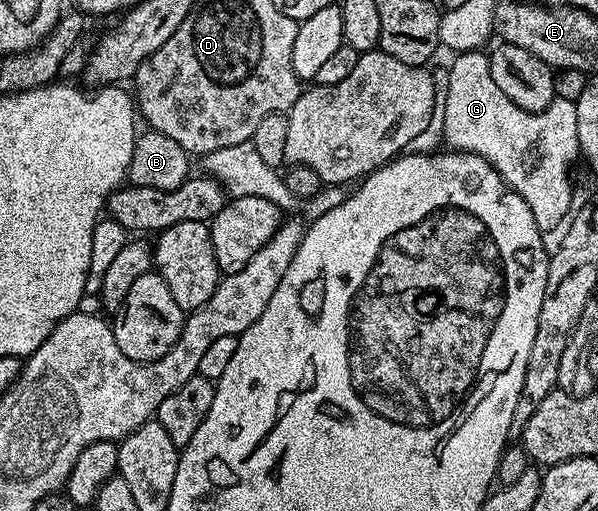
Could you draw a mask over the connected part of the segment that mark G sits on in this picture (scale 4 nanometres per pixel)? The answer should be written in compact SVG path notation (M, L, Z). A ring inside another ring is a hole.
M483 51L461 52L455 59L448 72L448 89L442 92L445 145L486 158L504 183L530 206L541 233L559 229L574 208L568 167L581 155L575 103L557 98L546 110L527 112L498 90Z

